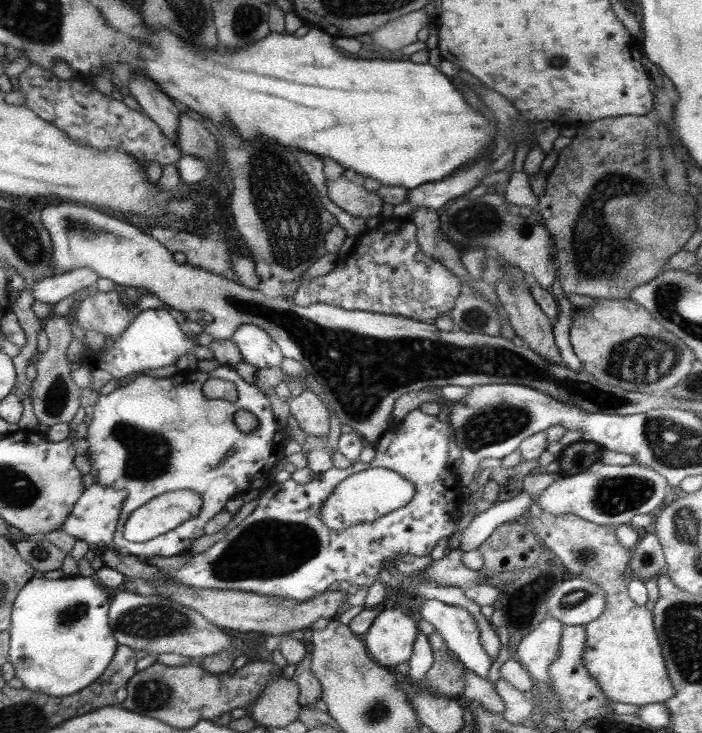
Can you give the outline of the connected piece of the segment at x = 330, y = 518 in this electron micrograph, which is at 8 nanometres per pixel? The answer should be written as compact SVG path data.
M366 468L348 476L326 498L320 517L332 531L340 531L360 521L374 521L378 517L406 506L416 494L416 485L402 475L387 472L385 468Z

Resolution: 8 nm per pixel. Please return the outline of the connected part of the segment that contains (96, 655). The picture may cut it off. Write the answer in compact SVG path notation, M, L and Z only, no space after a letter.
M33 577L14 599L9 632L8 662L23 687L48 696L70 696L92 684L110 664L118 642L109 627L110 596L92 577L62 577L48 580Z

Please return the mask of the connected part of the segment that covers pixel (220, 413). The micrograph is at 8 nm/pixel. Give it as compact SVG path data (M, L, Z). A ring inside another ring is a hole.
M221 365L212 372L200 370L191 371L183 380L176 377L152 378L152 376L138 376L134 382L122 382L112 392L101 395L94 406L94 419L88 427L88 456L92 460L96 474L96 482L100 486L108 486L114 490L126 490L126 497L122 501L120 518L114 529L112 548L120 554L130 554L139 558L161 556L171 557L189 550L196 538L204 535L204 525L216 513L225 509L228 500L240 496L249 489L257 478L268 476L274 464L285 456L285 430L278 424L272 410L273 397L260 390L258 386L246 383L236 371L235 367ZM210 378L219 378L233 382L238 392L238 400L230 402L226 399L207 398L202 393L204 383ZM237 410L248 410L258 419L256 429L244 433L234 422ZM174 490L192 490L202 498L202 509L198 515L184 521L174 530L168 531L156 539L146 542L128 542L124 540L124 523L135 508L142 506L148 500Z

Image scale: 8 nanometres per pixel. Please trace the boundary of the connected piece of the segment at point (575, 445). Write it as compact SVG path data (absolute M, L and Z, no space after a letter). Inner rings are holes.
M583 439L564 446L557 457L559 463L558 474L572 475L585 471L596 461L600 461L602 450L594 442L586 442Z

